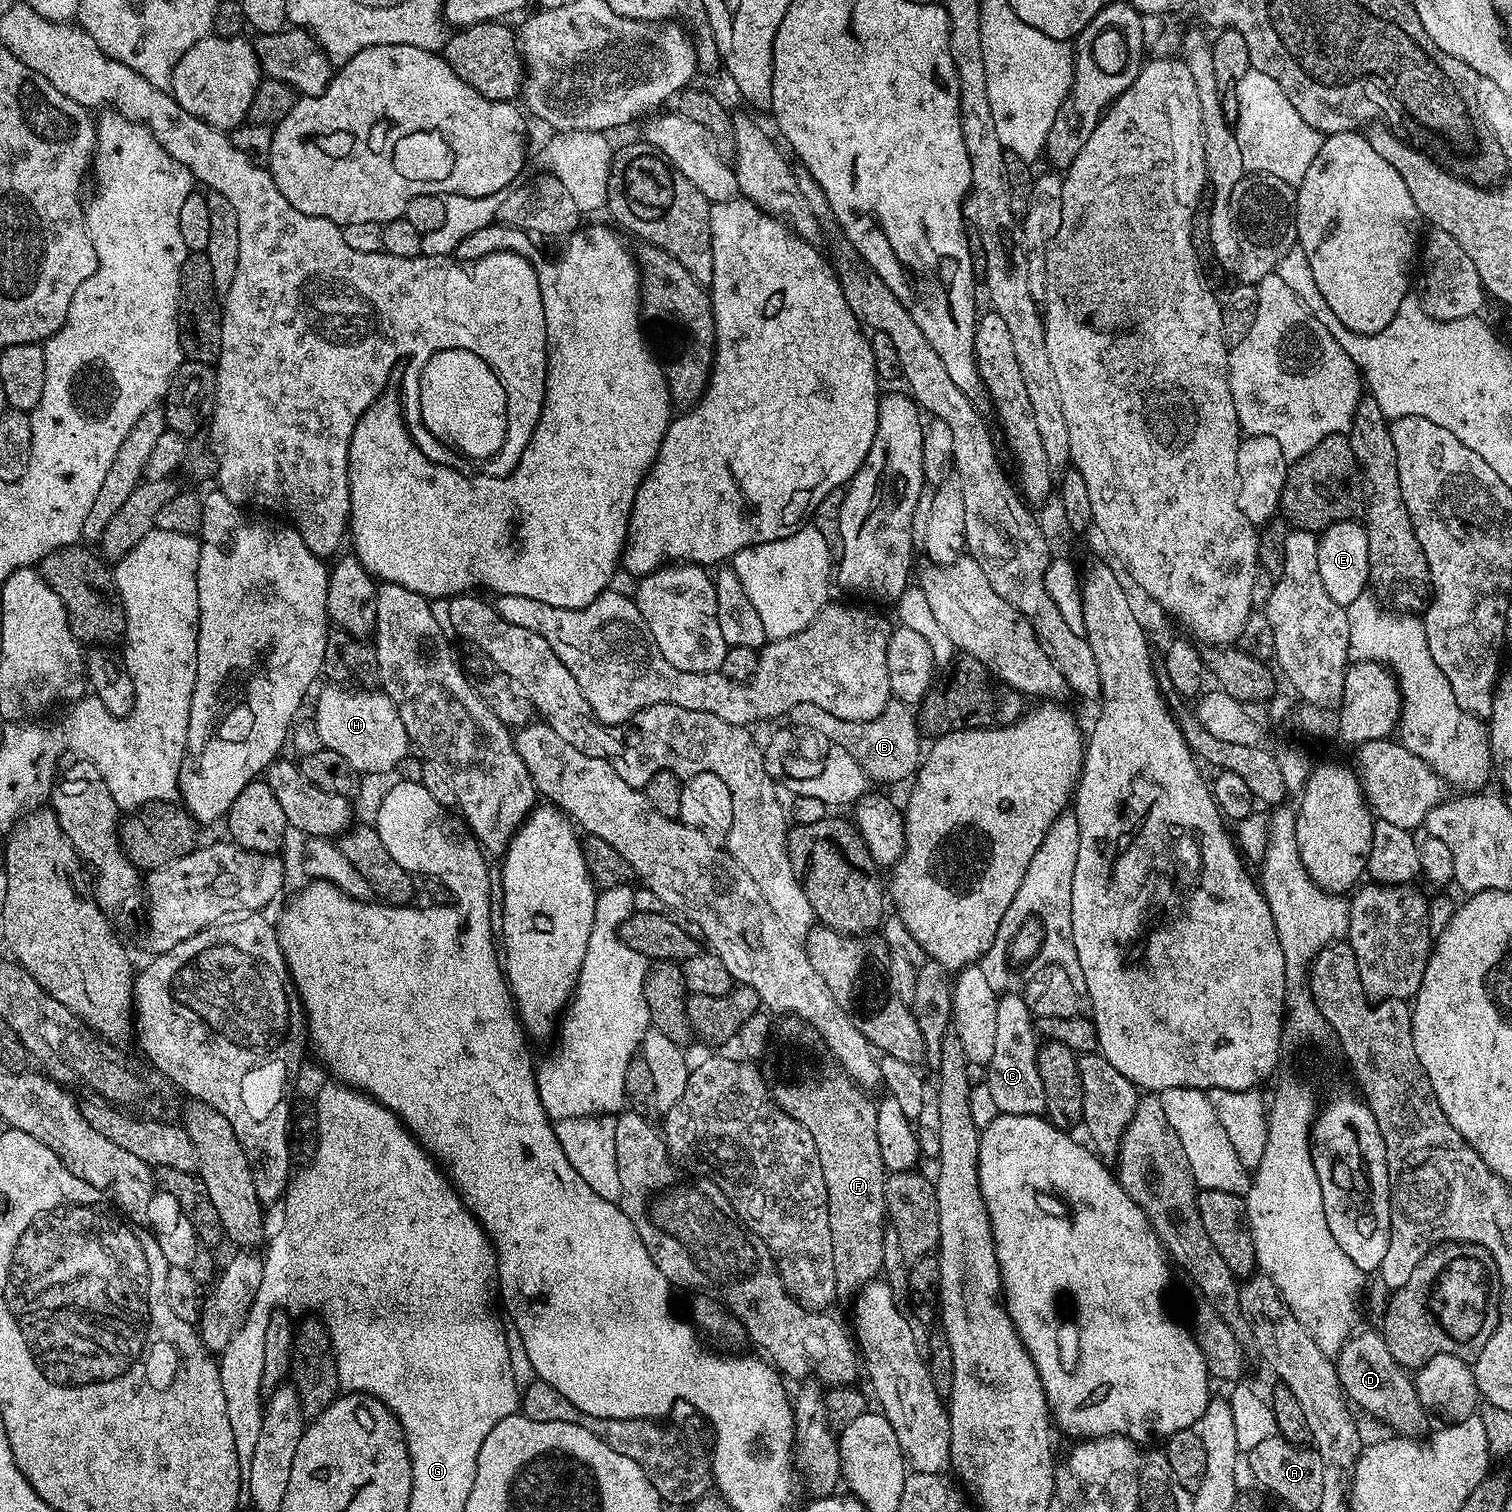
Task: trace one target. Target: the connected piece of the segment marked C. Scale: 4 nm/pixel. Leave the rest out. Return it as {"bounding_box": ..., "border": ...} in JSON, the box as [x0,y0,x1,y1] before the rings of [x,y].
{"bounding_box":[986,990,1047,1116],"border":[[[1008,990],[997,999],[996,1040],[994,1058],[986,1066],[986,1083],[1000,1114],[1039,1116],[1047,1109],[1046,1090],[1042,1090],[1042,1074],[1038,1074],[1036,1050],[1038,1033],[1034,1017],[1019,991]]]}

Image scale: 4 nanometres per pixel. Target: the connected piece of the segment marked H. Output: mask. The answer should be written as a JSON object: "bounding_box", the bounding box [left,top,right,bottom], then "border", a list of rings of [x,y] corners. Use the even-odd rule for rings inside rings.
{"bounding_box":[314,688,410,772],"border":[[[352,688],[321,690],[314,718],[318,738],[325,739],[336,751],[344,753],[356,772],[388,772],[391,768],[393,771],[410,752],[408,731],[398,714],[396,703],[382,690]]]}

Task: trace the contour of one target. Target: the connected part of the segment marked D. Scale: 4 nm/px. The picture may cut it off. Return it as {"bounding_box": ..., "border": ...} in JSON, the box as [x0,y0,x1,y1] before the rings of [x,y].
{"bounding_box":[1334,1332,1431,1438],"border":[[[1359,1332],[1349,1337],[1334,1360],[1347,1399],[1355,1407],[1360,1406],[1374,1414],[1401,1437],[1418,1438],[1425,1435],[1431,1429],[1430,1416],[1417,1394],[1415,1381],[1394,1358],[1381,1333]]]}

